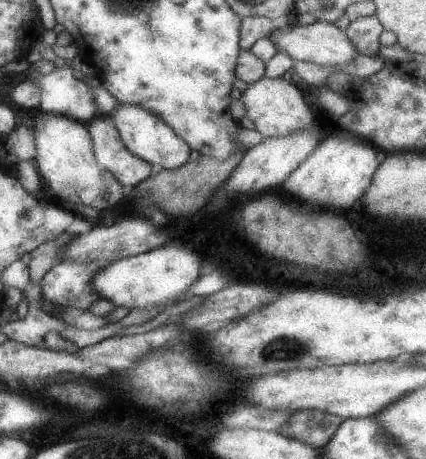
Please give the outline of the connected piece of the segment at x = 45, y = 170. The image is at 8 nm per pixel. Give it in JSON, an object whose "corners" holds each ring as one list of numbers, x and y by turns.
{"corners":[[40,111,33,118,33,140,37,148,36,171,66,208,95,214,113,208,115,202,127,197,127,190,97,164,86,124]]}

